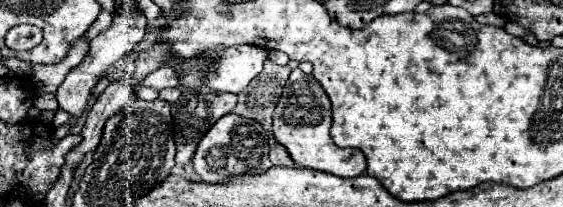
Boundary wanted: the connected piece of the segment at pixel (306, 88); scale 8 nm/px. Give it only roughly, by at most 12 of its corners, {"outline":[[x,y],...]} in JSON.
{"outline":[[295,68],[275,106],[275,140],[297,166],[355,178],[363,152],[329,136],[329,96]]}

